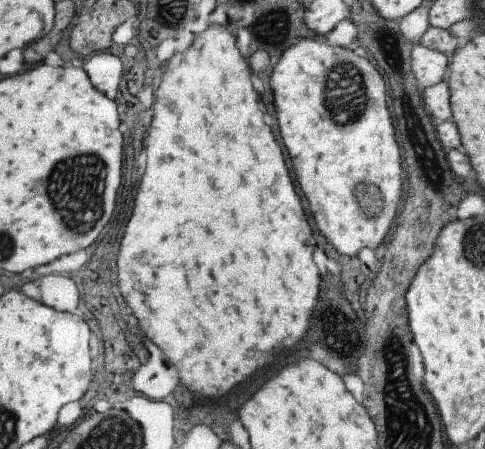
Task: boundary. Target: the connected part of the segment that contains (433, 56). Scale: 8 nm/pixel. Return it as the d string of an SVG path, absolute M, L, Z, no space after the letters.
M420 44L413 49L411 64L419 88L423 92L428 87L444 81L448 57L442 52L428 49Z

